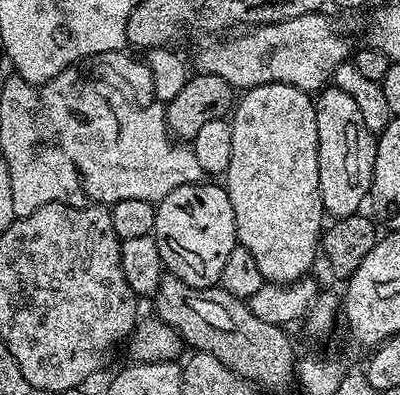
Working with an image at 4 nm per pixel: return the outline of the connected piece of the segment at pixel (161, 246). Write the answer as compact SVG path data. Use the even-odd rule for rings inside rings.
M202 180L177 187L155 205L153 236L166 272L198 289L218 286L221 267L237 244L233 203L229 203L227 190L222 184L207 184Z

